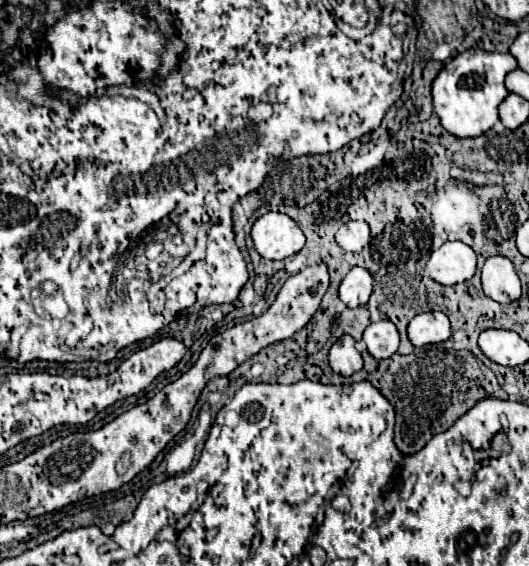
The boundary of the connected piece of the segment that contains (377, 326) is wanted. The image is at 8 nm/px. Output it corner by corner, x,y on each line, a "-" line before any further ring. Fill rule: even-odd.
379,321
371,323
365,333
363,341
367,345
367,351
377,359
389,359
399,349
399,331
391,321

